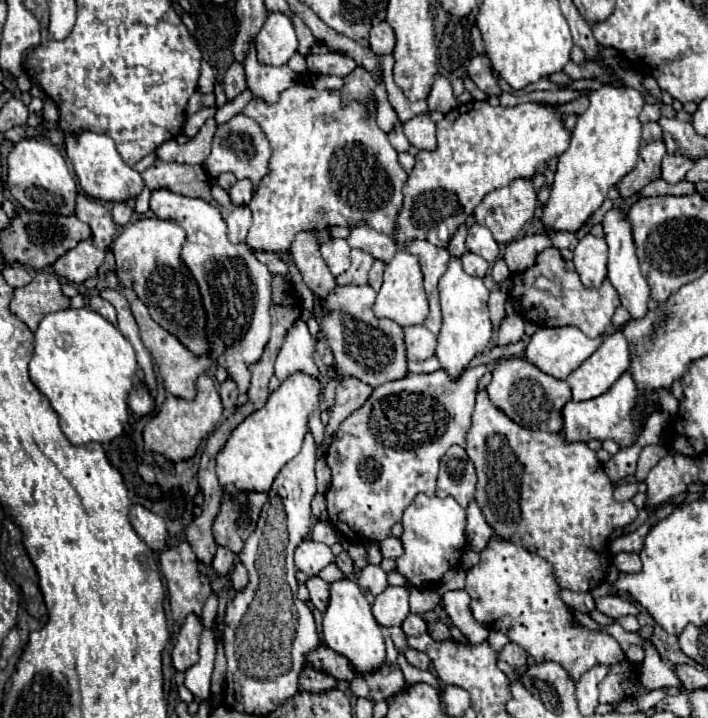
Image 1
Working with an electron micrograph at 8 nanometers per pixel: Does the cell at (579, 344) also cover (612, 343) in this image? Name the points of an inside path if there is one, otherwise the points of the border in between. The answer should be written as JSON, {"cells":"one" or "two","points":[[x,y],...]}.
{"cells":"two","points":[[566,380],[571,372],[574,372],[597,350],[601,345],[602,337]]}

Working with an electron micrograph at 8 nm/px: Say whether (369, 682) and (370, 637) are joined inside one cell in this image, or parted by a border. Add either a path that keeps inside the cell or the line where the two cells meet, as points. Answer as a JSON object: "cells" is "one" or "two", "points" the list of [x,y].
{"cells":"two","points":[[357,674],[362,674],[370,671],[377,671],[378,667],[381,667],[381,664],[385,662],[385,633]]}

